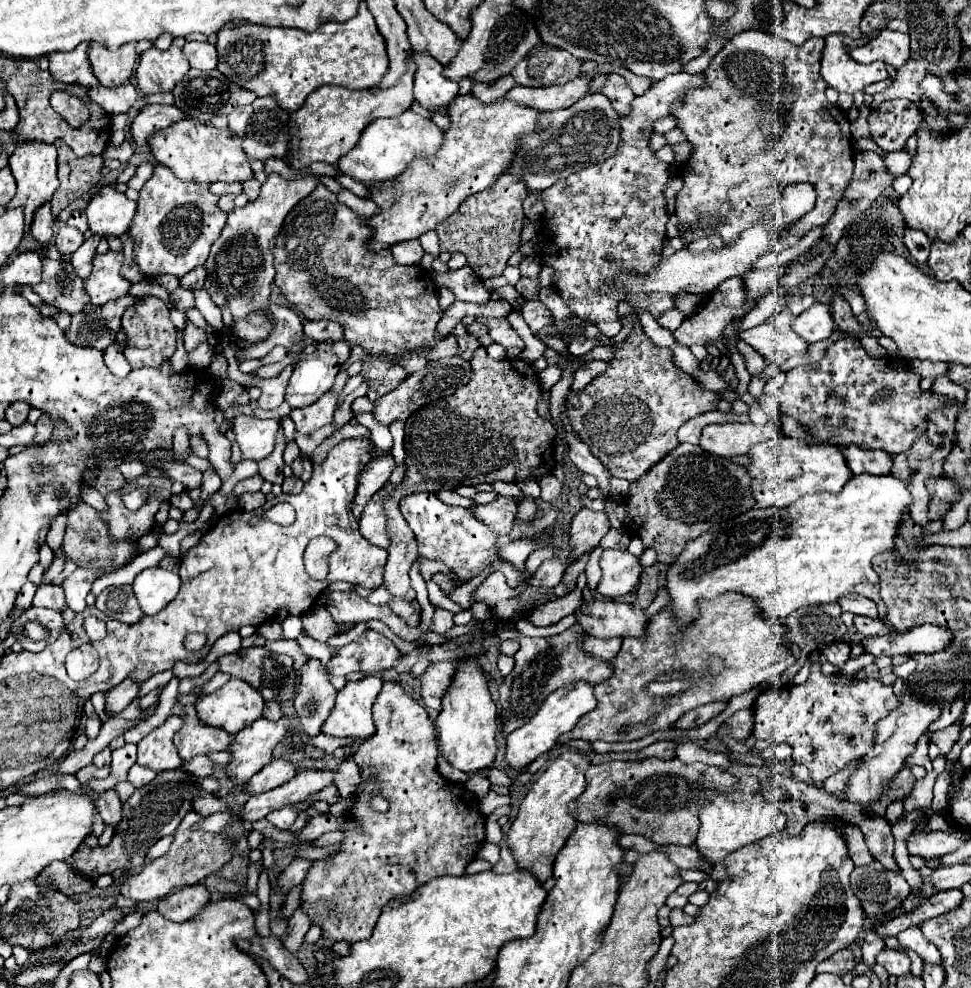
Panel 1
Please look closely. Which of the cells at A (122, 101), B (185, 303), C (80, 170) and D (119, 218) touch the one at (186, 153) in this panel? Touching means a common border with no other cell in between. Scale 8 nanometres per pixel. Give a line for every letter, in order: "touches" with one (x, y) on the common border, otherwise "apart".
A: apart
B: apart
C: apart
D: apart

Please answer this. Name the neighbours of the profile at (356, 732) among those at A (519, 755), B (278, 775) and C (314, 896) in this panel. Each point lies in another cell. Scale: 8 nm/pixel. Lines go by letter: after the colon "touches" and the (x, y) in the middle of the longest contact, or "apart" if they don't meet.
A: apart
B: apart
C: touches (372, 714)

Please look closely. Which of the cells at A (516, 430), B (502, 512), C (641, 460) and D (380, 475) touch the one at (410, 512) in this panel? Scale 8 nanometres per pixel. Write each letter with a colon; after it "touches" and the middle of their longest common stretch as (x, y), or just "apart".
A: touches (417, 492)
B: touches (483, 521)
C: apart
D: apart

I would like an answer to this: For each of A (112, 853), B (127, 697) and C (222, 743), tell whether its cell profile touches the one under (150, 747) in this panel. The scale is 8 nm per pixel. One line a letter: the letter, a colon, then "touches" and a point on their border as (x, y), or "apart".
A: touches (169, 769)
B: apart
C: touches (175, 736)

